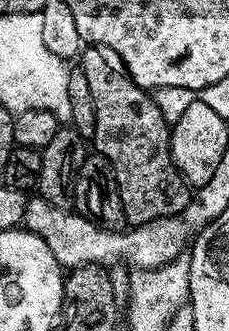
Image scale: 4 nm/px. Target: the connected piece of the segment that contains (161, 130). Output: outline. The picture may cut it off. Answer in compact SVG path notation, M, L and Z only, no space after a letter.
M85 47L82 48L79 54L79 68L83 71L83 75L87 75L87 83L91 87L91 103L95 103L95 135L91 139L91 145L93 145L98 154L102 157L106 157L109 160L110 167L113 168L113 174L115 179L119 183L119 195L123 199L123 211L125 212L125 220L130 226L134 225L146 225L152 221L158 221L164 217L176 217L185 210L189 205L189 199L191 196L190 186L187 184L184 177L177 170L177 165L173 161L173 156L171 155L171 143L169 142L169 135L171 132L170 122L166 121L163 111L159 111L156 100L146 90L140 89L130 79L129 74L125 72L125 66L121 64L120 61L114 59L106 50L100 47Z

